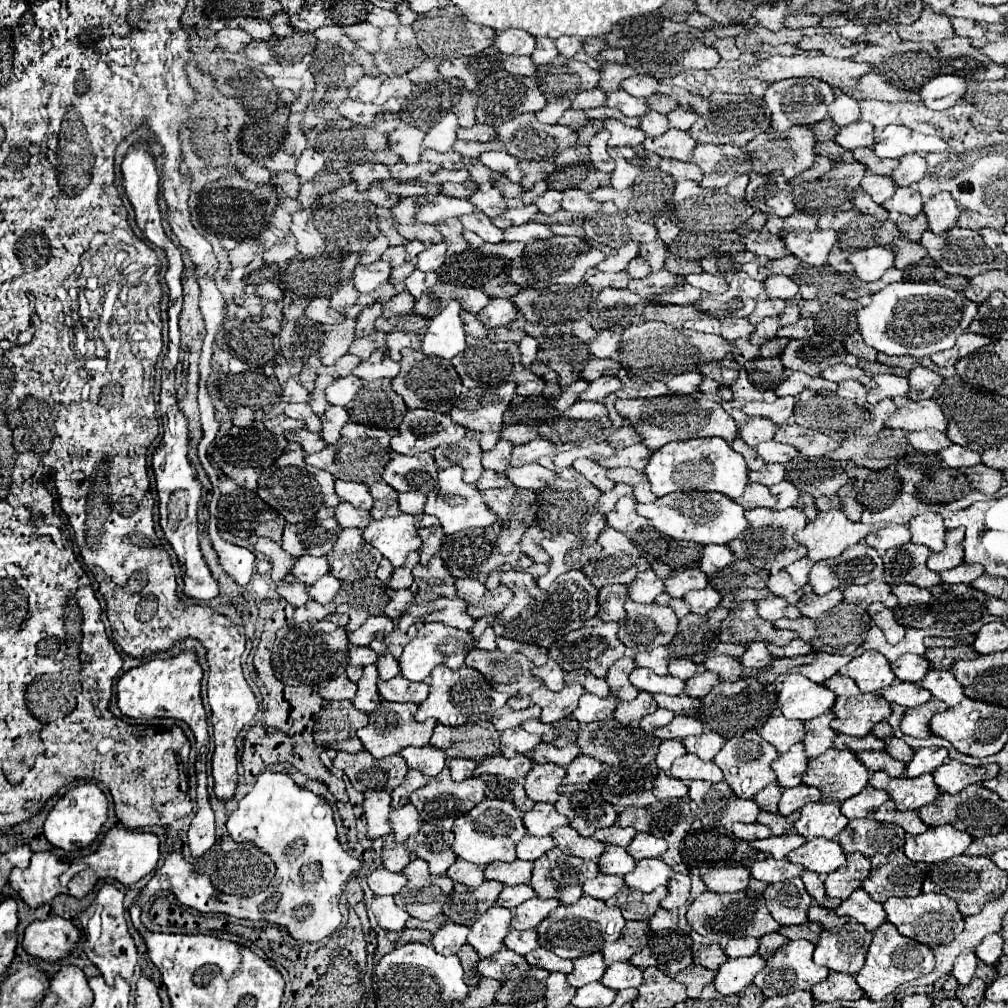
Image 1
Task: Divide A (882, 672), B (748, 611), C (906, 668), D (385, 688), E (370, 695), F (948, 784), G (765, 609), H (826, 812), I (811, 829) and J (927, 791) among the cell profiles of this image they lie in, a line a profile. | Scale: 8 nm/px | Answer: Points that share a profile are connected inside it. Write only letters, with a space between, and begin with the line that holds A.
A
B
C
D
E
F
G
H I
J

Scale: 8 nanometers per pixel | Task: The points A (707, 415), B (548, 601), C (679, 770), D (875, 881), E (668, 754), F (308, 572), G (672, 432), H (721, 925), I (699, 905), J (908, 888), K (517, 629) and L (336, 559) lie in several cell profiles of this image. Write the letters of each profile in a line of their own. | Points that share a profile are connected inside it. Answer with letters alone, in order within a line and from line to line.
A G
B K
C
D J
E
F
H I
L

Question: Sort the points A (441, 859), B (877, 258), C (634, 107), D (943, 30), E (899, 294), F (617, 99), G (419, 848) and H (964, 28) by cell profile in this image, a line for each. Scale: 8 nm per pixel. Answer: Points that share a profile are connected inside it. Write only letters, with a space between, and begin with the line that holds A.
A G
B
C F
D
E
H

